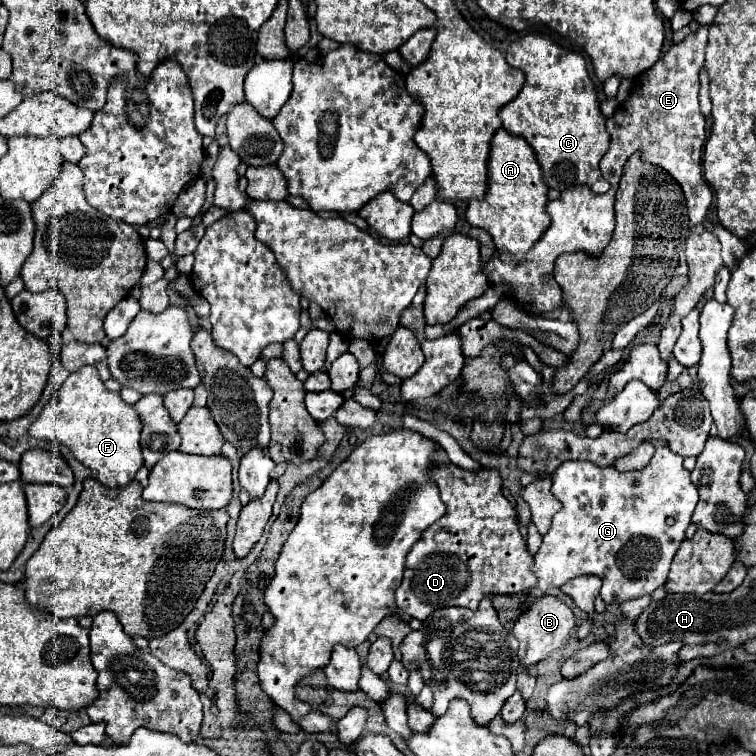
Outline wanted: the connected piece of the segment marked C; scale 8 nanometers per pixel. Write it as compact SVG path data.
M527 34L507 48L505 58L511 66L521 68L525 72L525 84L521 92L499 110L503 128L507 128L507 132L515 136L523 136L531 144L541 164L543 180L549 188L571 188L577 184L587 184L595 194L605 194L609 190L609 184L601 176L599 162L609 148L609 132L605 128L607 118L599 110L597 92L587 74L583 56L557 46L543 34Z

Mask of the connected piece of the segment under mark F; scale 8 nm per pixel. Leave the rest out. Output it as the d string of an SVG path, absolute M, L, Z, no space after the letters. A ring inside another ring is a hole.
M91 366L69 374L57 396L41 410L41 414L29 428L29 436L33 436L35 440L67 446L71 454L83 466L91 468L93 476L109 488L129 484L135 478L137 470L143 466L139 432L139 414L131 404L125 404L117 392L109 392Z

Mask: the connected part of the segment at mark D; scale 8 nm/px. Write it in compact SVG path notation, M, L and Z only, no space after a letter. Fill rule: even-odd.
M439 462L435 464L431 476L439 484L441 500L445 502L447 512L423 532L421 540L407 554L405 576L395 592L397 606L405 610L411 618L425 620L431 612L439 608L463 606L475 610L485 596L527 592L531 584L535 584L535 576L531 576L529 572L533 556L529 554L527 540L521 536L519 526L515 522L515 510L501 492L499 472L487 468L481 468L479 472L469 472L455 464Z

